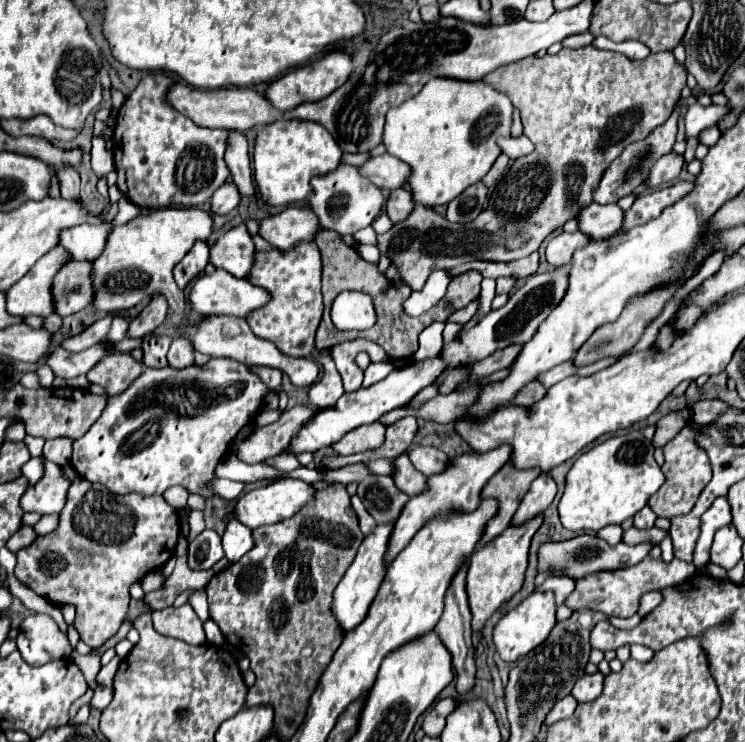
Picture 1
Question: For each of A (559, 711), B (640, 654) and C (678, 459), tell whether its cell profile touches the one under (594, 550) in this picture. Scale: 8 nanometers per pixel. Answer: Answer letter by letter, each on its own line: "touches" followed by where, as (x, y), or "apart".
A: apart
B: apart
C: apart

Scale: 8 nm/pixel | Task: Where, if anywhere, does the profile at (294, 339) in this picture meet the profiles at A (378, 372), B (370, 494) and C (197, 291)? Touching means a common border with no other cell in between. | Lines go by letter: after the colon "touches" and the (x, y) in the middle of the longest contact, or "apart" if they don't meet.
A: apart
B: apart
C: touches (258, 287)

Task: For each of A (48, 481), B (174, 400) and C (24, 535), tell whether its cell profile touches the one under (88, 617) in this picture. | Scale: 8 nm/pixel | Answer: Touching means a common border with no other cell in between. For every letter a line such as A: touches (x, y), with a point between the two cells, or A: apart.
A: touches (65, 497)
B: touches (117, 493)
C: touches (28, 546)

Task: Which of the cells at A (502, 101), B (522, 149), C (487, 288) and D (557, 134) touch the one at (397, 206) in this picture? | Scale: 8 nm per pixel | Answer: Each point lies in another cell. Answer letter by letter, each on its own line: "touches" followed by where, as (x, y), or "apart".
A: touches (411, 197)
B: apart
C: apart
D: touches (405, 217)

